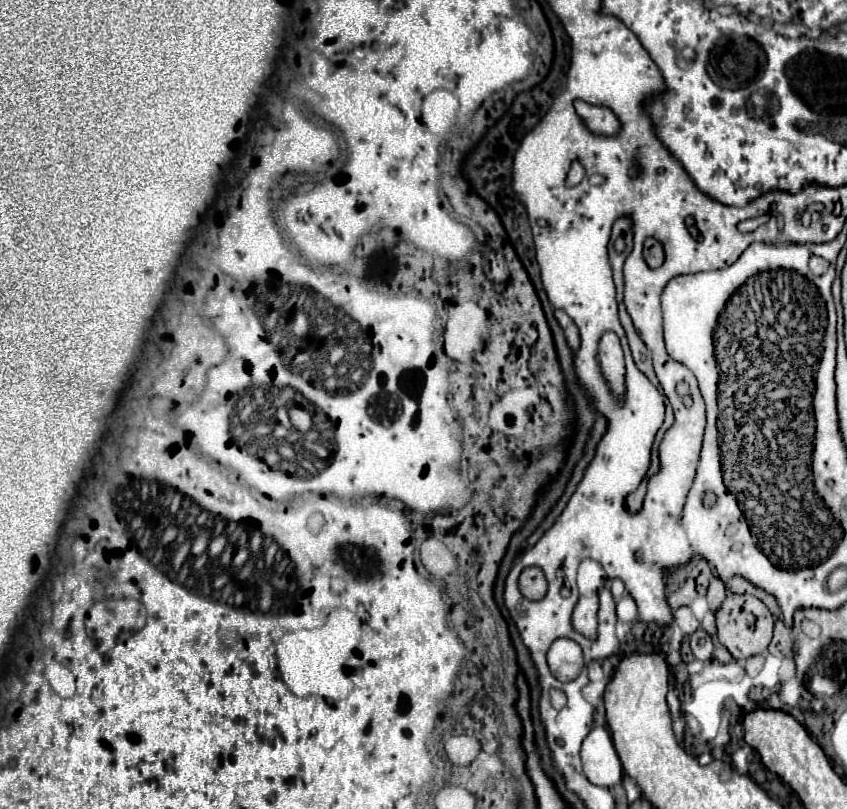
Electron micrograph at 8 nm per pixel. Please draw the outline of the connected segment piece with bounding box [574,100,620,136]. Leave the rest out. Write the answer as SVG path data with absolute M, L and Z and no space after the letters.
M582 100L574 102L574 108L578 112L578 116L586 122L586 126L594 132L594 134L606 134L612 136L620 130L620 122L618 118L608 110L608 108L598 108L592 104L586 104Z

